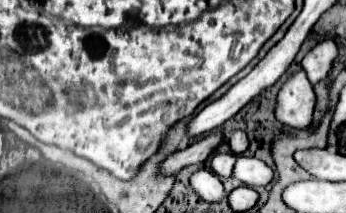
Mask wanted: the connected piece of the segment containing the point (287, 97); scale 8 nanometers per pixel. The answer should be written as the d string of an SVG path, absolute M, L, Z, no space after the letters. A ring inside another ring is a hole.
M304 71L292 73L286 83L280 87L276 97L276 119L288 127L304 129L310 125L314 111L314 91Z

